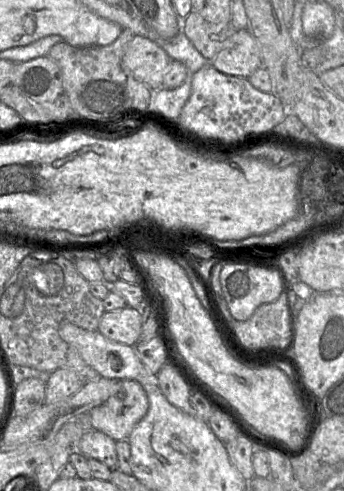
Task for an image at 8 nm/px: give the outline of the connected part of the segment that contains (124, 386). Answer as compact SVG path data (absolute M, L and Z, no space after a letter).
M122 380L121 389L103 404L90 411L92 427L117 440L128 440L132 430L146 415L149 401L142 385L136 380Z

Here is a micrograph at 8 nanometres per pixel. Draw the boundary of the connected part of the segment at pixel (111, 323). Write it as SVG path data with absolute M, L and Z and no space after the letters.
M126 306L114 311L105 311L100 319L98 331L110 340L135 346L141 328L141 313L136 308Z

